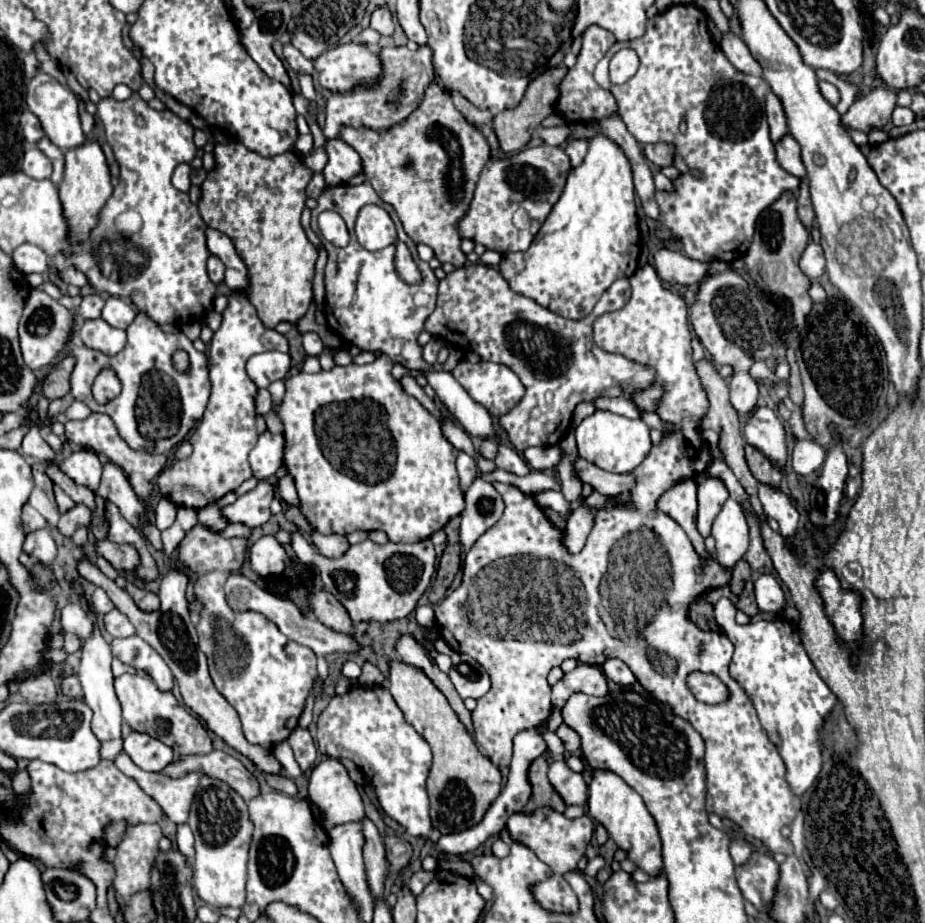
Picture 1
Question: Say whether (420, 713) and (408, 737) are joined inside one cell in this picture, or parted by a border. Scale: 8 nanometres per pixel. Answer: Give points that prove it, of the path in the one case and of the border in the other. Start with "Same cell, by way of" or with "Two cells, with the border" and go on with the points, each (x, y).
Two cells, with the border (396, 701), (406, 720), (414, 726), (421, 734), (421, 737), (425, 738), (432, 752)

